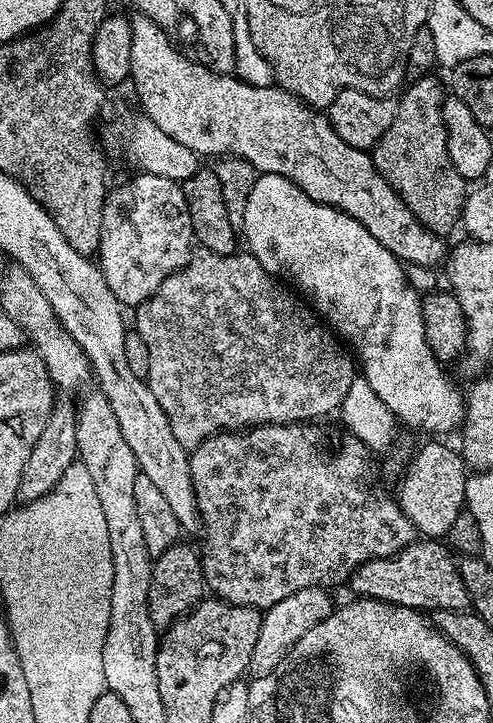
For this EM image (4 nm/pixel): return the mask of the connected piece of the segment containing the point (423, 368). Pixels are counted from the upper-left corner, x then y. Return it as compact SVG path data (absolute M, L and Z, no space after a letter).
M265 172L257 175L253 188L250 190L250 198L246 201L242 240L243 243L244 240L248 243L246 248L251 256L254 257L271 276L275 276L281 281L287 282L293 289L301 288L301 290L305 292L303 295L306 297L307 303L311 305L321 321L323 321L337 337L343 338L346 344L346 339L348 339L349 345L347 344L347 347L354 353L359 367L360 364L364 367L361 368L363 376L370 382L370 386L373 387L374 392L378 394L378 398L382 398L382 402L386 402L388 409L395 414L397 421L399 421L403 427L405 424L408 428L421 428L424 432L454 431L453 433L455 433L457 429L463 425L466 396L463 391L460 393L459 390L452 385L451 378L444 373L445 365L436 359L435 354L433 354L430 350L430 346L426 342L424 323L422 322L422 310L420 309L421 297L412 289L412 285L408 283L408 274L405 265L397 260L394 254L390 254L390 250L386 250L386 246L382 246L382 242L378 242L378 238L374 238L374 234L370 234L370 230L366 230L366 226L362 226L354 218L350 218L346 215L346 213L338 211L337 208L331 208L325 204L314 202L314 198L310 198L301 188L294 186L294 182L290 182L278 174Z

